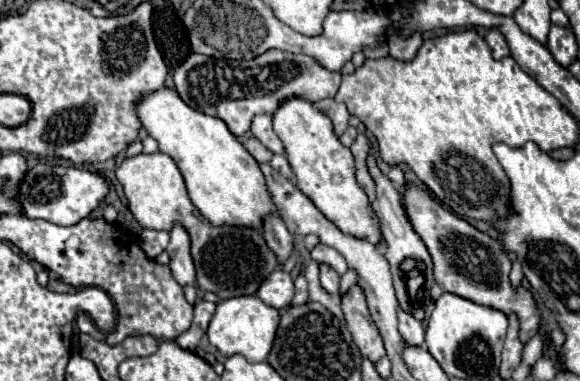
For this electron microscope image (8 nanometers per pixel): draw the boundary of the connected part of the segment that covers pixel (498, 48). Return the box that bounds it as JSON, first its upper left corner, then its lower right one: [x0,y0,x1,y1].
[485,28,509,60]

